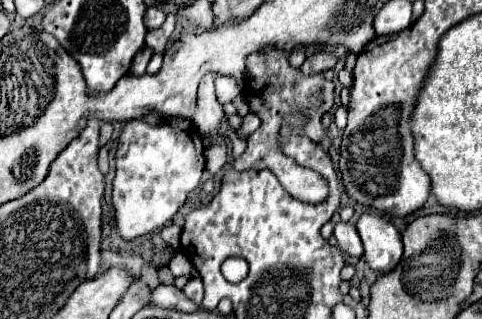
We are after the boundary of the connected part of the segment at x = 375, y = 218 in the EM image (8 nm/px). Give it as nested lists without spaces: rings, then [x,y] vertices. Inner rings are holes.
[[[365,211],[355,227],[363,241],[363,257],[369,263],[369,267],[381,273],[391,271],[403,255],[401,235],[395,229],[395,225],[383,215]]]

